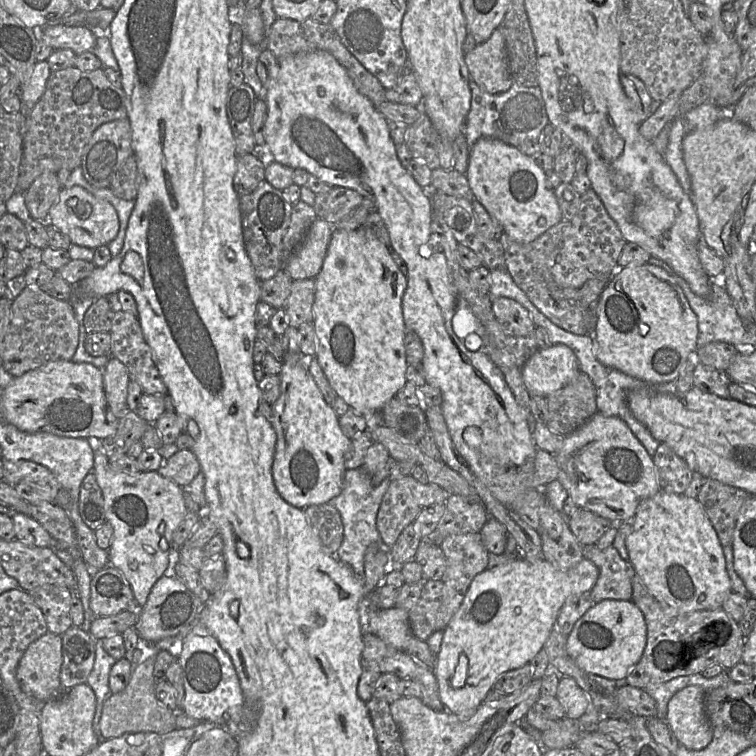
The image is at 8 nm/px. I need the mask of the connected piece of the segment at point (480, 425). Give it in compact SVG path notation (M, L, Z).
M315 50L278 60L279 72L274 85L264 92L267 119L264 136L273 160L301 168L332 187L355 190L374 203L391 240L392 249L407 266L407 287L402 298L406 329L414 331L424 348L421 364L426 383L442 393L441 409L452 440L474 474L502 504L510 504L532 488L537 446L529 427L529 412L521 408L502 372L482 352L470 351L454 333L452 319L457 311L458 295L452 283L440 235L432 231L432 201L430 195L403 167L396 152L386 118L373 103L354 86L345 68L327 51Z

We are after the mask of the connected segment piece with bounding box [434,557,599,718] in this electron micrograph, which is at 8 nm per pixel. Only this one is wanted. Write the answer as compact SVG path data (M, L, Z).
M585 557L568 570L559 570L545 559L529 562L521 558L476 575L460 608L444 630L436 659L434 675L445 709L458 714L460 718L470 716L502 674L530 663L544 647L567 598L591 591L598 577L598 568Z

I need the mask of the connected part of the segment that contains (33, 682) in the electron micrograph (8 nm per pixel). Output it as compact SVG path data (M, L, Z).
M48 631L27 647L19 661L16 678L22 690L44 701L58 697L62 662L61 635Z

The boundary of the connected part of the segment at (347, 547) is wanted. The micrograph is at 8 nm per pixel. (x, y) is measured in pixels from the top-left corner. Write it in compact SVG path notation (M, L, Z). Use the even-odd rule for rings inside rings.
M363 468L346 469L341 493L328 502L338 510L343 523L342 543L337 552L332 555L351 567L355 576L361 577L363 583L366 549L373 543L383 543L376 526L376 518L383 496L391 482L388 475L379 485L373 486L372 476Z

